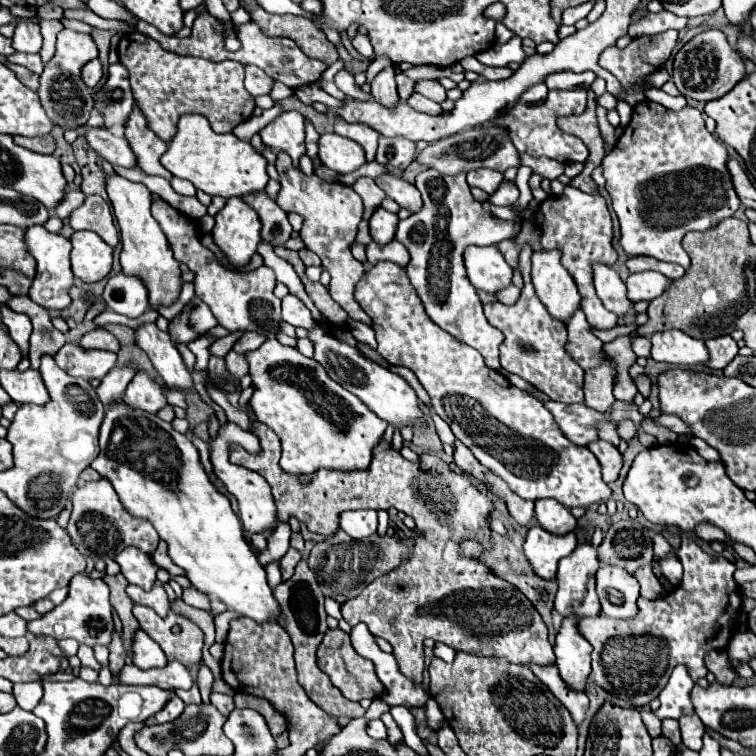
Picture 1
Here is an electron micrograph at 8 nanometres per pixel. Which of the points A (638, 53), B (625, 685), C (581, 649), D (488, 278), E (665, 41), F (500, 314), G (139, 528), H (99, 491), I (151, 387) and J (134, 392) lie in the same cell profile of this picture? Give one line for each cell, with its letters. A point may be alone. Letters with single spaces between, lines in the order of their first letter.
A E
B
C
D
F
G H
I J

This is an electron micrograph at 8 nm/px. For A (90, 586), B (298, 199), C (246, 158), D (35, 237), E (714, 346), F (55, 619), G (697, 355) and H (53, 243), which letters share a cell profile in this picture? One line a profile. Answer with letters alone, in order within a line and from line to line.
A F
B
C
D H
E
G

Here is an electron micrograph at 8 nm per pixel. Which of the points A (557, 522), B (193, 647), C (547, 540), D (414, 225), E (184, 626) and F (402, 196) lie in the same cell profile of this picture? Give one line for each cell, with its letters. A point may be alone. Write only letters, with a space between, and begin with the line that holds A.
A
B E
C
D
F

